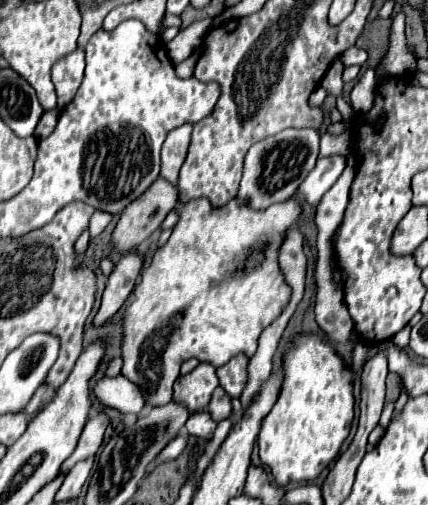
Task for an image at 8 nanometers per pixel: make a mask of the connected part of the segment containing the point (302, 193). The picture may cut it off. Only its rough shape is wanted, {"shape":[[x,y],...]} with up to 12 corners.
{"shape":[[344,155],[322,157],[298,187],[318,205],[346,167]]}

